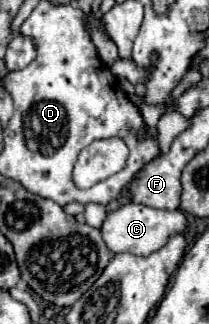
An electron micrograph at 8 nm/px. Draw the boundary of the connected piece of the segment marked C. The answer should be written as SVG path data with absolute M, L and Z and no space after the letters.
M128 203L128 205L118 207L116 211L112 211L106 217L102 225L102 237L112 253L132 253L132 255L148 257L154 251L158 251L160 247L164 247L164 243L168 243L172 235L180 235L186 229L188 229L188 221L180 209L164 211L164 209L148 207L148 205Z

